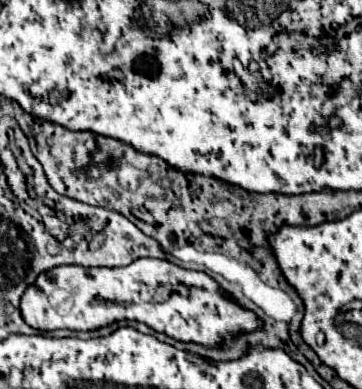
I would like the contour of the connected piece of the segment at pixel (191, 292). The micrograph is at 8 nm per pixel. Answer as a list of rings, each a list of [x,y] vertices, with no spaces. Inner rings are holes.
[[[139,258],[123,268],[55,266],[41,272],[35,284],[25,290],[19,310],[25,324],[41,332],[57,328],[85,332],[117,320],[139,320],[175,340],[197,342],[209,348],[217,346],[225,334],[257,330],[261,326],[253,312],[229,302],[221,286],[205,272],[185,270],[159,258]]]

